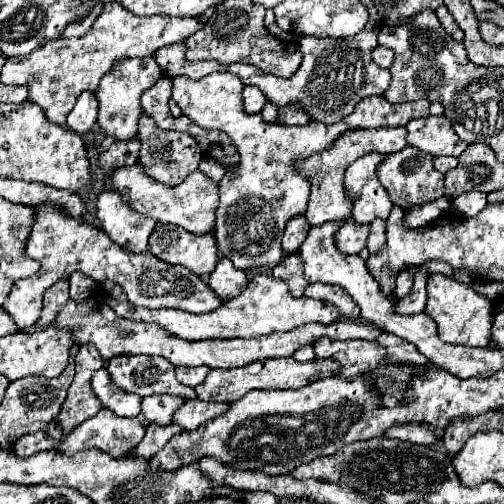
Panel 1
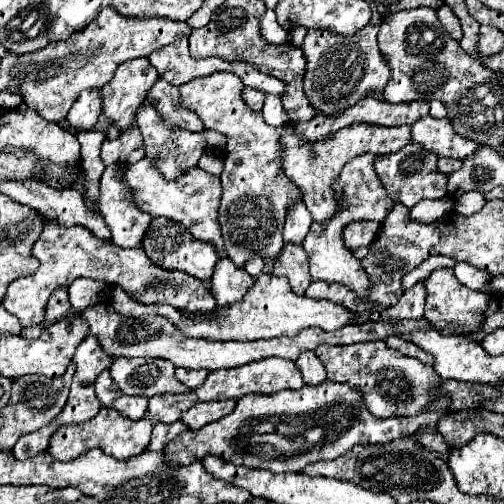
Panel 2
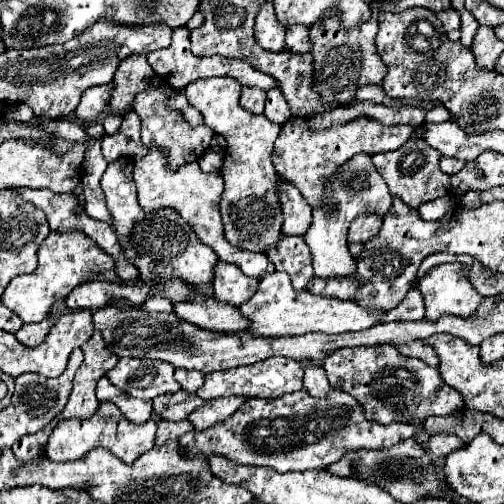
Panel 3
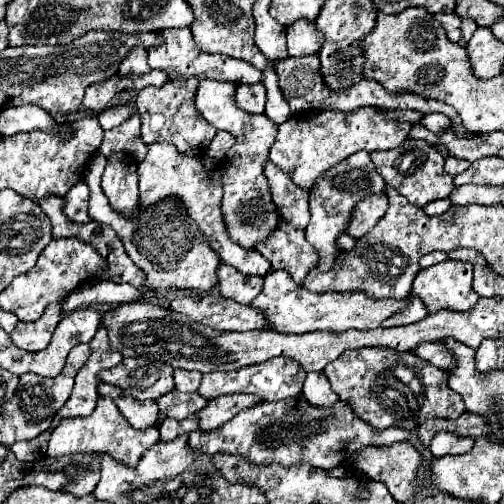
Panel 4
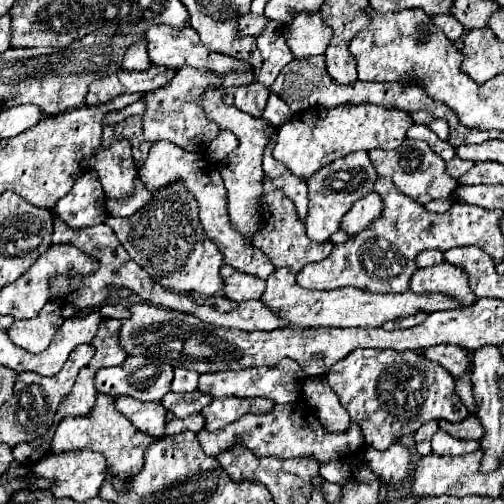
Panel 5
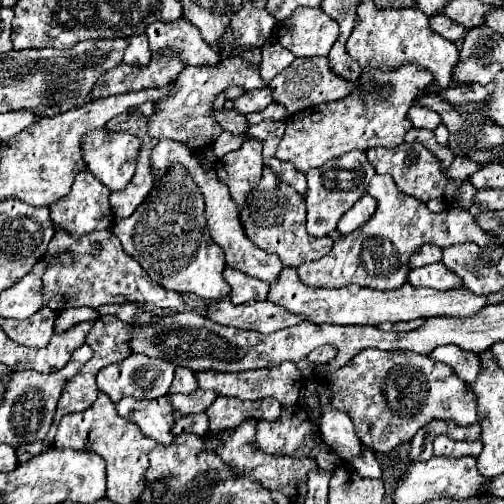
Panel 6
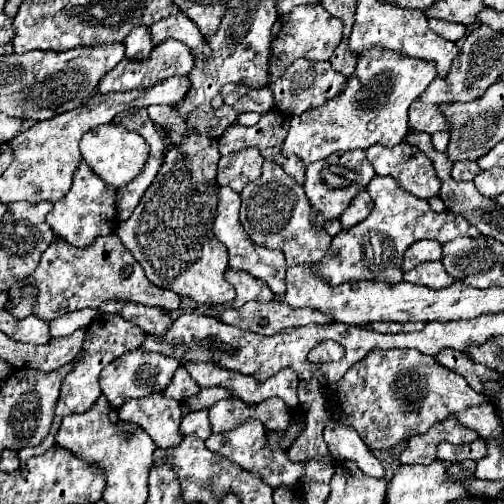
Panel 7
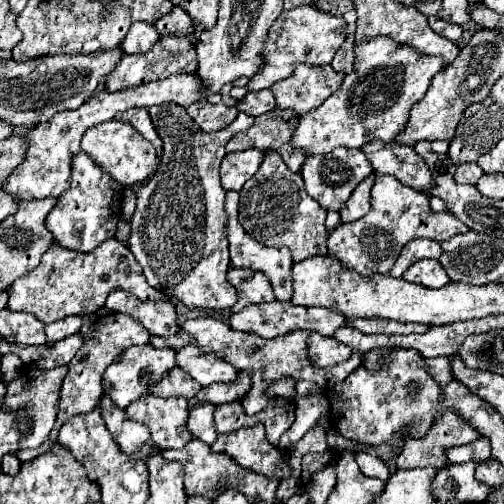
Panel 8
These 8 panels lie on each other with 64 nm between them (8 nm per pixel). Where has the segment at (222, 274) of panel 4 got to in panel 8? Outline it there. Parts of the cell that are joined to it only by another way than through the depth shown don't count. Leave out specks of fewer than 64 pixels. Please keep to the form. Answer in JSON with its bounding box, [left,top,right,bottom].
[228,270,276,312]

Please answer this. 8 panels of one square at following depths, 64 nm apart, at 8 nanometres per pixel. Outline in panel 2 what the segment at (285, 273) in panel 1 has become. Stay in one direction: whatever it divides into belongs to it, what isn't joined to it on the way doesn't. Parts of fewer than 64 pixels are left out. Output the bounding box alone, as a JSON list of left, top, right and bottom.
[274,242,312,294]

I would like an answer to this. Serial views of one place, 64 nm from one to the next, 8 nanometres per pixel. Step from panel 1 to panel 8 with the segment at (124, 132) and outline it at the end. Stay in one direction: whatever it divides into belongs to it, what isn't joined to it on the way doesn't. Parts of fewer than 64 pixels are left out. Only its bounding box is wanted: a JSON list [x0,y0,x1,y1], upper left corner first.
[122,22,158,54]

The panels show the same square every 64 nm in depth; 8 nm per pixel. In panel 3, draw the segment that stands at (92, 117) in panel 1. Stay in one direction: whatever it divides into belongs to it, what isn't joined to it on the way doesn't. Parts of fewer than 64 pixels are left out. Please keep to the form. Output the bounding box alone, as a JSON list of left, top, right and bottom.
[74,84,110,122]

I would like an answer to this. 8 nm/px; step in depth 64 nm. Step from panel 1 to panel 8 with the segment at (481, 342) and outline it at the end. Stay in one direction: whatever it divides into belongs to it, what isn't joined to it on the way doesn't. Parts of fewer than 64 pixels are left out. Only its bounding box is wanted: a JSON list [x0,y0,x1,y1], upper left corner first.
[402,260,450,288]

